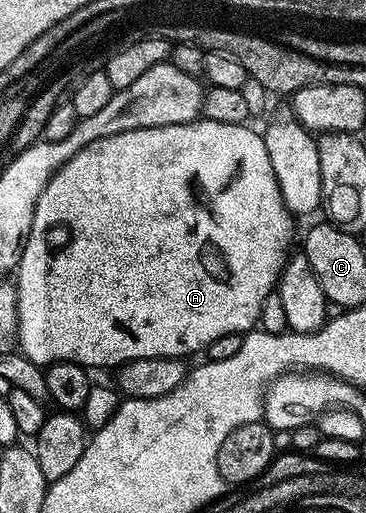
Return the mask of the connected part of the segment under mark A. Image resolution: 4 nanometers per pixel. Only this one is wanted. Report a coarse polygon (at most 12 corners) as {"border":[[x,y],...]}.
{"border":[[251,125],[45,185],[18,350],[118,369],[256,326],[291,222]]}

